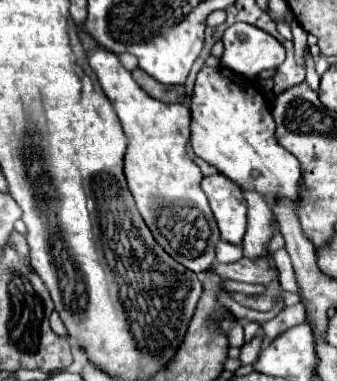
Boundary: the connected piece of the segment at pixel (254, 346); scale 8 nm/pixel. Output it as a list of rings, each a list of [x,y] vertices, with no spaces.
[[[257,334],[251,342],[247,342],[243,348],[241,348],[241,364],[253,364],[257,360],[257,354],[261,350],[261,344],[263,344],[263,334]]]

